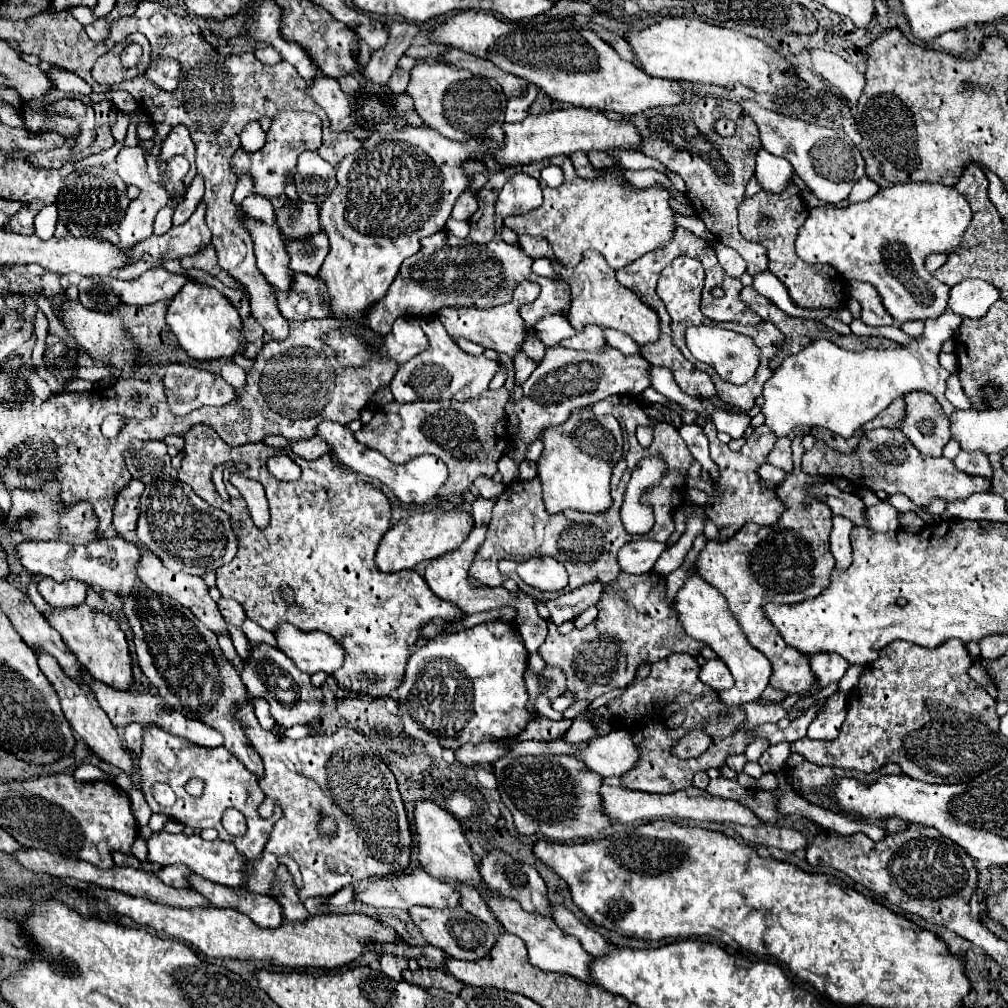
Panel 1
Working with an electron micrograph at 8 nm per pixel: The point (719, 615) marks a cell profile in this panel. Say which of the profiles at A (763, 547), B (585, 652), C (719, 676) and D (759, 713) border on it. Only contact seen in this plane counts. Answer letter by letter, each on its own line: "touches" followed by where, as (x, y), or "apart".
A: touches (736, 621)
B: touches (684, 629)
C: touches (730, 672)
D: touches (750, 702)

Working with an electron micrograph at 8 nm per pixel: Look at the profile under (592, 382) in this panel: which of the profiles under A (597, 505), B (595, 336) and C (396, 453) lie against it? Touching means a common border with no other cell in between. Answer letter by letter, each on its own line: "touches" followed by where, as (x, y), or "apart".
A: touches (564, 421)
B: touches (582, 350)
C: touches (511, 445)

